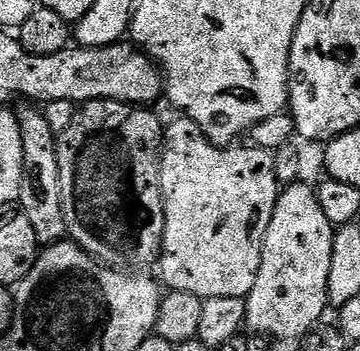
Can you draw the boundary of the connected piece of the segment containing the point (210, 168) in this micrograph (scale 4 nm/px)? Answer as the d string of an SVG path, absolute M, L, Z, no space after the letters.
M178 116L171 126L165 127L162 135L160 180L164 204L161 281L166 281L170 290L192 292L192 296L203 300L216 296L247 298L252 284L256 284L262 241L280 193L273 153L249 144L213 146L192 119Z

